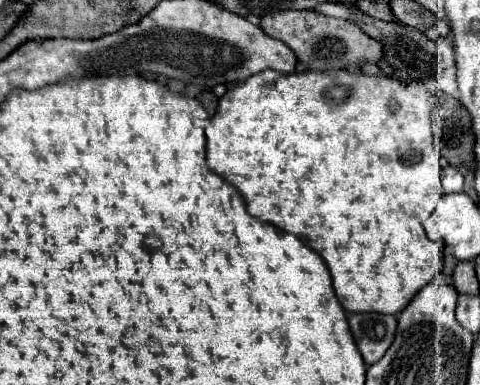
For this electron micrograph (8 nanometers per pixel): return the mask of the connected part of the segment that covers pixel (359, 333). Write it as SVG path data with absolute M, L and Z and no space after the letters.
M353 313L349 315L349 327L365 363L373 365L393 343L397 319L383 313Z

